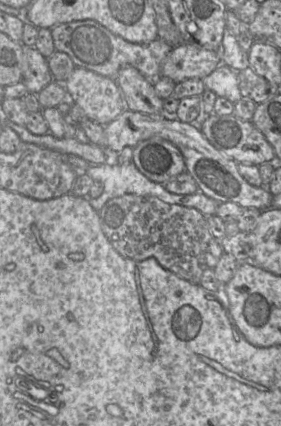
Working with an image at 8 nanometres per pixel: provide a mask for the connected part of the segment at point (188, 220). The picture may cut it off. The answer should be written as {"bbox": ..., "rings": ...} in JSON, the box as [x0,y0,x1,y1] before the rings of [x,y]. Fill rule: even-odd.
{"bbox":[98,195,213,285],"rings":[[[122,195],[106,201],[98,211],[101,229],[113,249],[134,261],[155,259],[187,282],[198,285],[206,267],[204,254],[213,239],[206,217],[194,208],[168,204],[154,196]]]}

